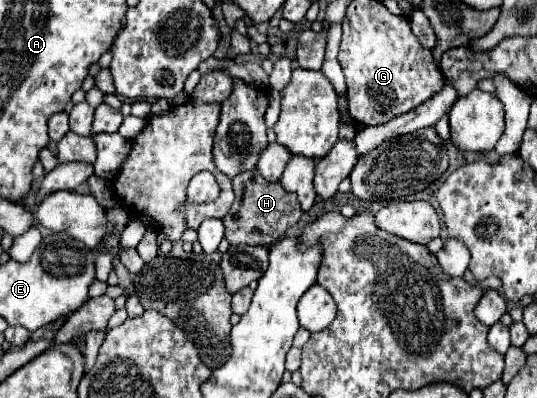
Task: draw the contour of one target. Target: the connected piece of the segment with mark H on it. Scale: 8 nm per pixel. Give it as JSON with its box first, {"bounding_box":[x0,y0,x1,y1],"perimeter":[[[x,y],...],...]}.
{"bounding_box":[222,170,302,246],"perimeter":[[[258,170],[238,174],[236,178],[232,178],[232,186],[234,186],[236,198],[228,214],[222,218],[226,228],[224,236],[232,246],[240,246],[240,244],[270,246],[272,242],[278,242],[286,234],[286,230],[292,224],[296,224],[302,216],[296,194],[288,194],[280,186],[280,182],[264,180]]]}

